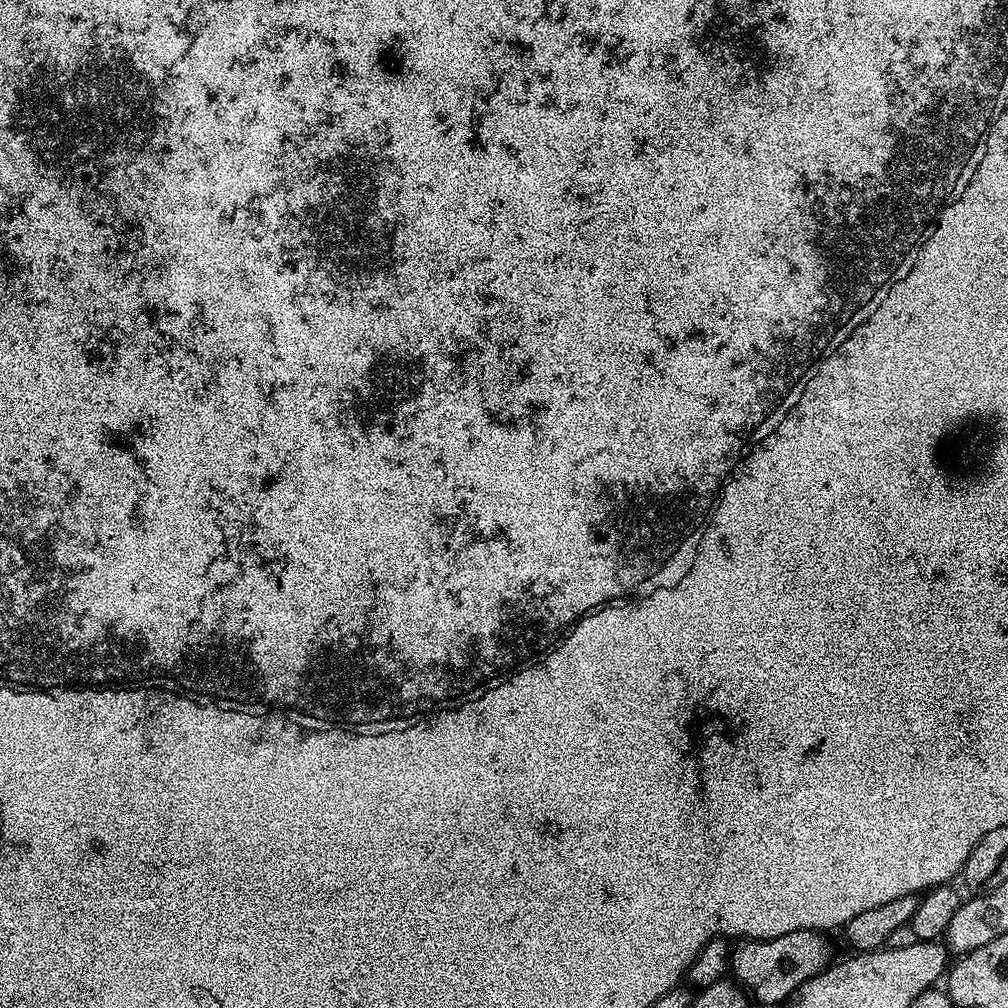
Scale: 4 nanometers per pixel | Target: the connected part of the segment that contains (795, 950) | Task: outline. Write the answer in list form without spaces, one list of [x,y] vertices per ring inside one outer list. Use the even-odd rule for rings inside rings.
[[[794,930],[790,934],[782,934],[782,938],[773,940],[746,940],[741,939],[740,945],[735,945],[730,961],[730,972],[737,984],[743,986],[749,997],[760,1004],[783,1005],[806,981],[814,978],[833,963],[832,944],[827,940],[825,933],[820,930]]]

